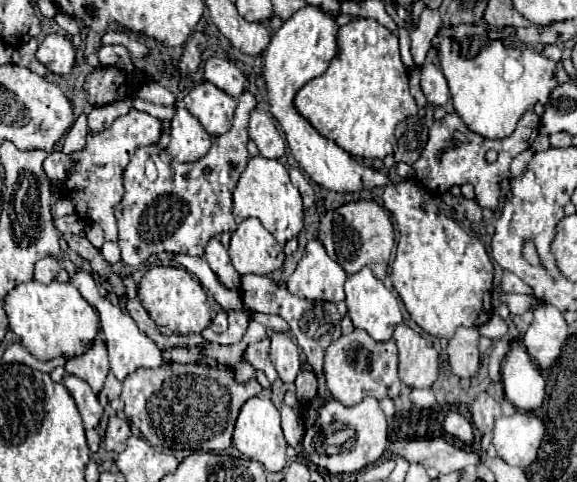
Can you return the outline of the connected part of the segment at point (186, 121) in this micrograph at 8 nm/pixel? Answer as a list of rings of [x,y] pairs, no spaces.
[[[178,107],[170,121],[170,143],[168,153],[182,163],[190,163],[206,155],[212,145],[212,137],[200,125],[200,121],[186,109]]]

